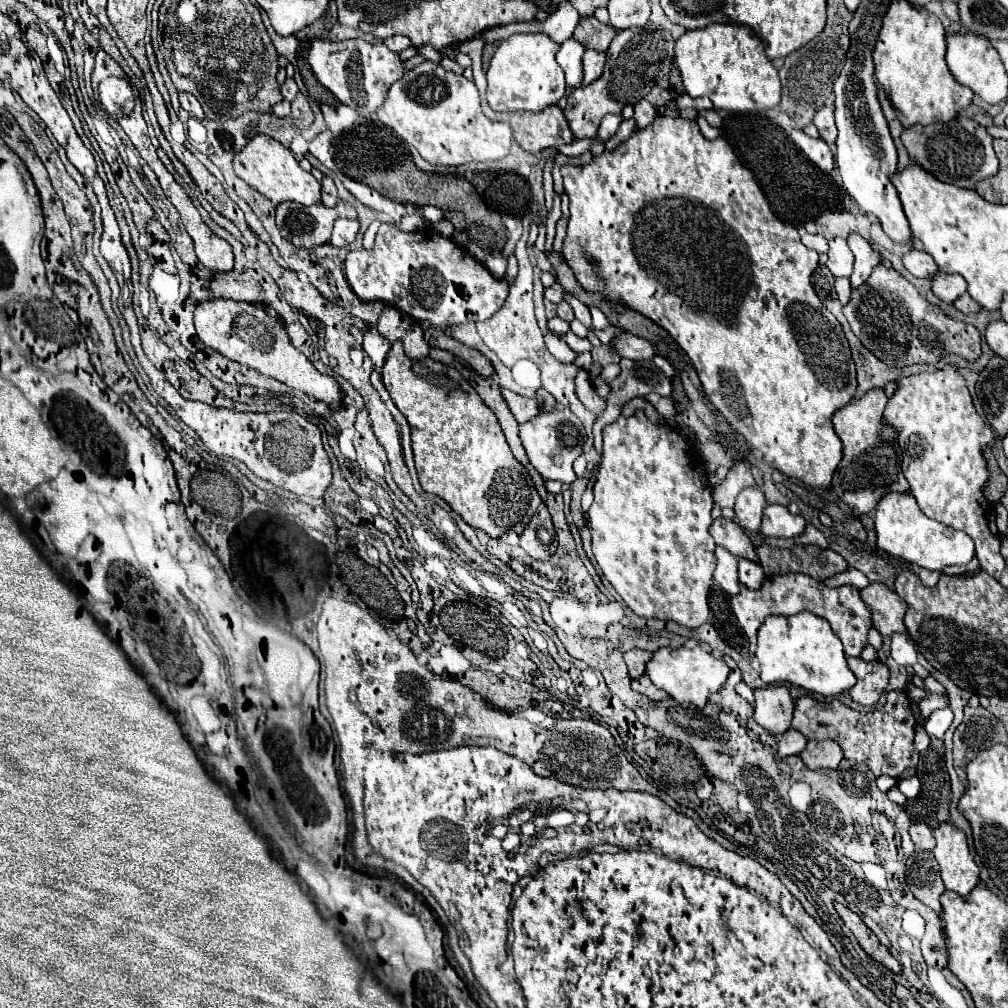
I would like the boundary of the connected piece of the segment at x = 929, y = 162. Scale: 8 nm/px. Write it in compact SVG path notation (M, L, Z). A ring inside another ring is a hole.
M961 117L949 123L931 123L931 125L913 125L901 133L901 141L909 153L909 159L919 163L927 173L943 183L957 185L961 189L973 189L977 181L991 177L999 169L997 155L993 151L993 139L987 129L973 119Z

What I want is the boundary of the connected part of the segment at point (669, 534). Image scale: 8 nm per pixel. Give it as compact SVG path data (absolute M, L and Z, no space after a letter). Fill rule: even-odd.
M637 411L631 417L619 417L617 421L613 421L611 425L607 425L603 429L603 459L597 471L597 479L593 485L593 495L595 501L591 505L591 509L587 511L587 519L589 519L589 529L591 529L591 539L593 539L593 555L603 571L603 575L607 577L607 581L613 585L613 589L621 595L623 603L641 617L655 617L655 619L671 619L677 621L679 625L685 627L699 627L707 621L709 617L709 603L707 603L707 595L711 589L711 581L713 581L713 571L715 571L715 541L709 535L709 525L713 523L711 519L711 509L713 509L713 497L711 497L711 485L703 479L705 471L697 459L697 455L691 451L689 443L675 433L673 427L669 425L655 425L651 423L643 411Z

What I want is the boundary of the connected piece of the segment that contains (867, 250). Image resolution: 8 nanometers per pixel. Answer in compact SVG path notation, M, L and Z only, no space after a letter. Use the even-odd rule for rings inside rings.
M849 235L847 245L855 255L855 271L851 275L851 287L859 287L867 281L871 269L881 263L881 253L877 253L869 245L869 241L865 241L861 235Z

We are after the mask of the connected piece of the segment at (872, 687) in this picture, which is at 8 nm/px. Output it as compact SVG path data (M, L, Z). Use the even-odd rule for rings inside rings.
M861 657L857 659L847 659L849 669L855 673L857 683L849 689L851 699L861 703L861 705L875 705L887 687L889 681L889 669L881 661L863 661Z

